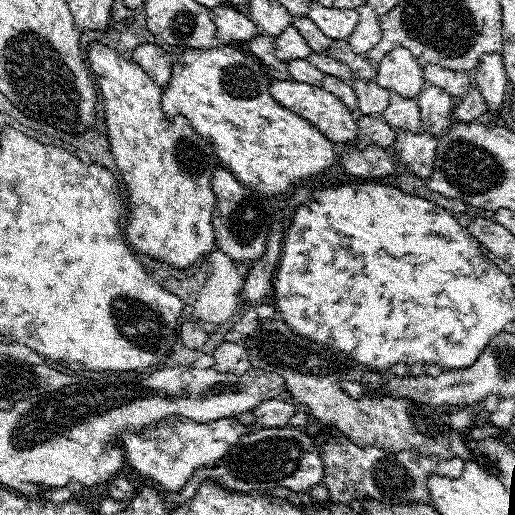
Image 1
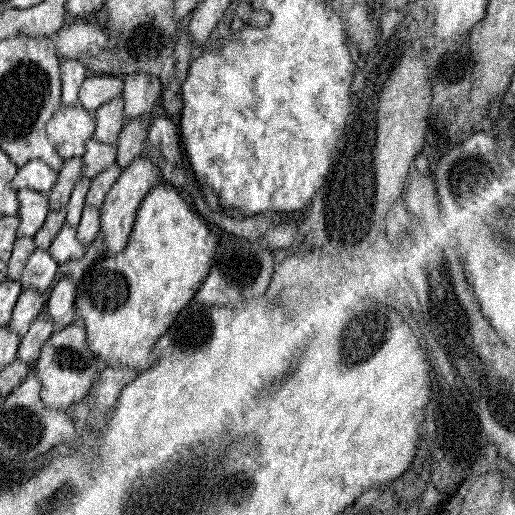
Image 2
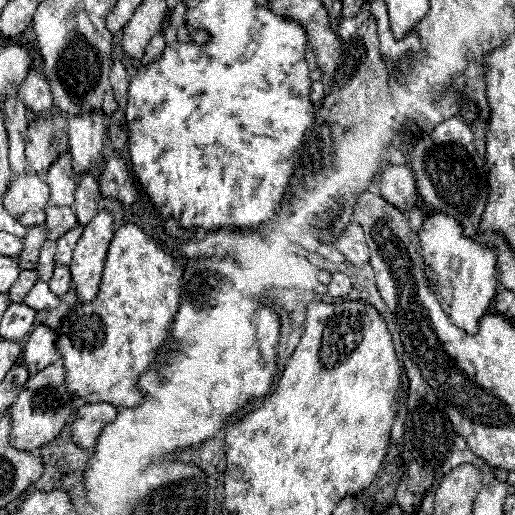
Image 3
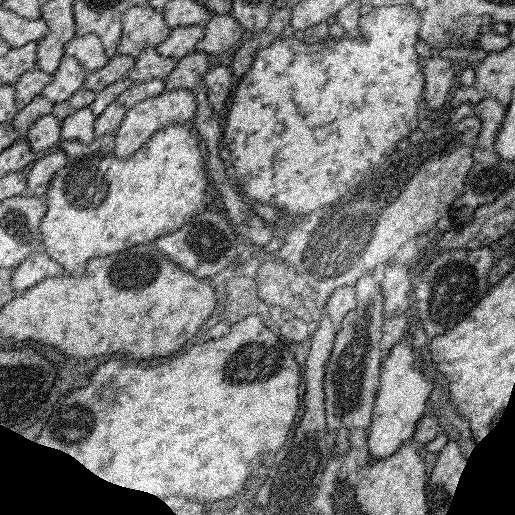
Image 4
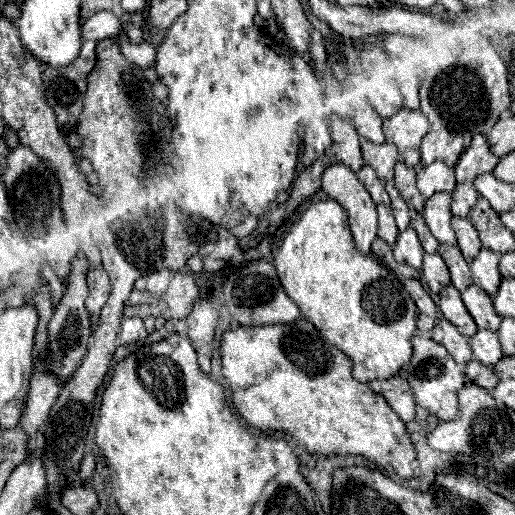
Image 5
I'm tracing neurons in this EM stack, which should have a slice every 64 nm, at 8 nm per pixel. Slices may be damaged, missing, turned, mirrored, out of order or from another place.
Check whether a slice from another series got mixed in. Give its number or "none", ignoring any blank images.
none

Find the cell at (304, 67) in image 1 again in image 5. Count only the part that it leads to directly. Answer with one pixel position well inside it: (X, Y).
(386, 230)

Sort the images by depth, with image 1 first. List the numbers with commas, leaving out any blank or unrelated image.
1, 3, 2, 4, 5

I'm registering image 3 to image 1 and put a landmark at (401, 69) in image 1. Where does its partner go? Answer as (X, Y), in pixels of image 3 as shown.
(24, 204)

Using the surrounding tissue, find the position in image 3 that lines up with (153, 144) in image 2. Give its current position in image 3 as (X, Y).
(108, 189)

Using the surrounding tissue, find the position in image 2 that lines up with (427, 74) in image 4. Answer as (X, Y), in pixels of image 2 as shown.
(338, 17)

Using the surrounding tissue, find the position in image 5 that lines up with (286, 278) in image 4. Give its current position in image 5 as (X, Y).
(166, 281)

